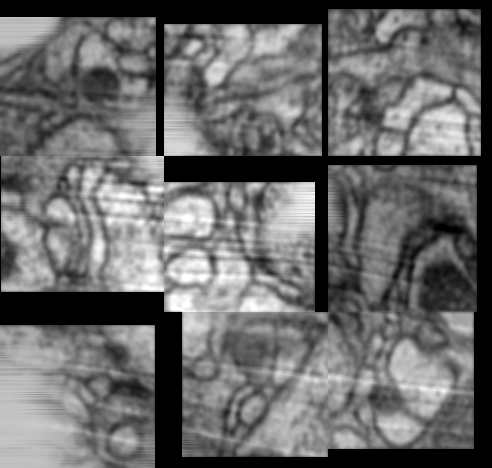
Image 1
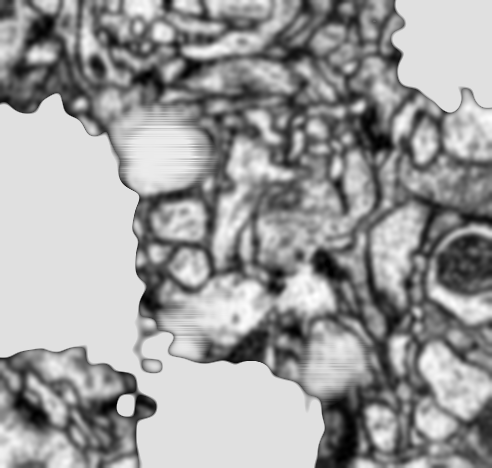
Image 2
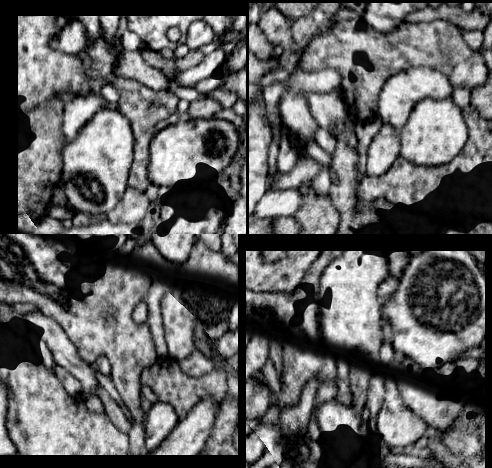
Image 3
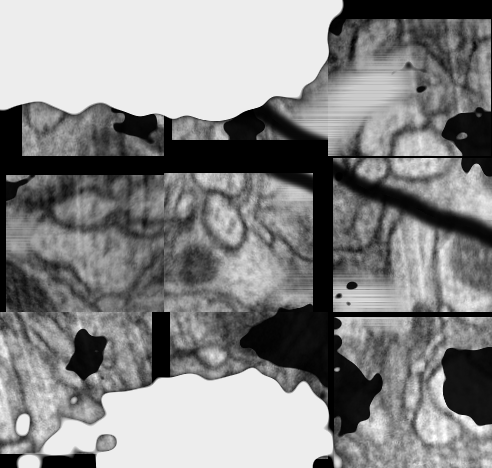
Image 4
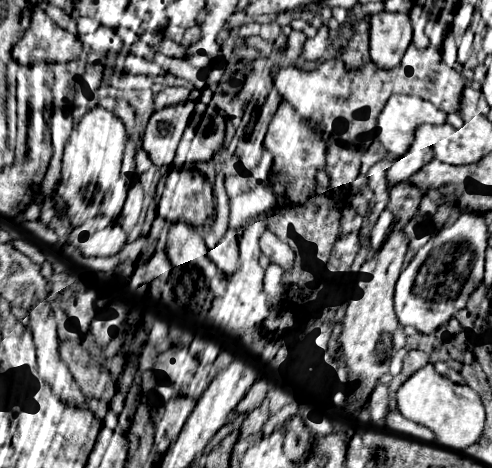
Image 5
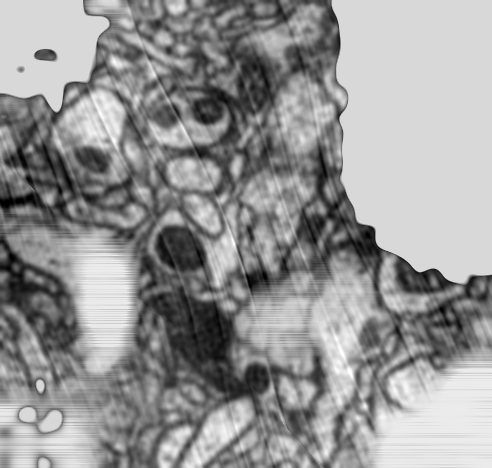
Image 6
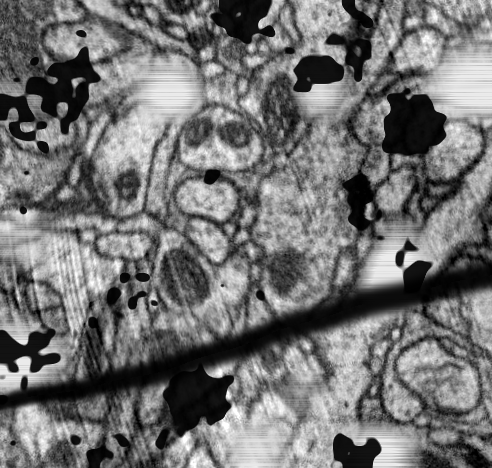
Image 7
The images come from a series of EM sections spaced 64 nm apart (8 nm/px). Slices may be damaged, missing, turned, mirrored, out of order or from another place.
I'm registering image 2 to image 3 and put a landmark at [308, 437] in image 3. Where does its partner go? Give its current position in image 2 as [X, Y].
[344, 418]

